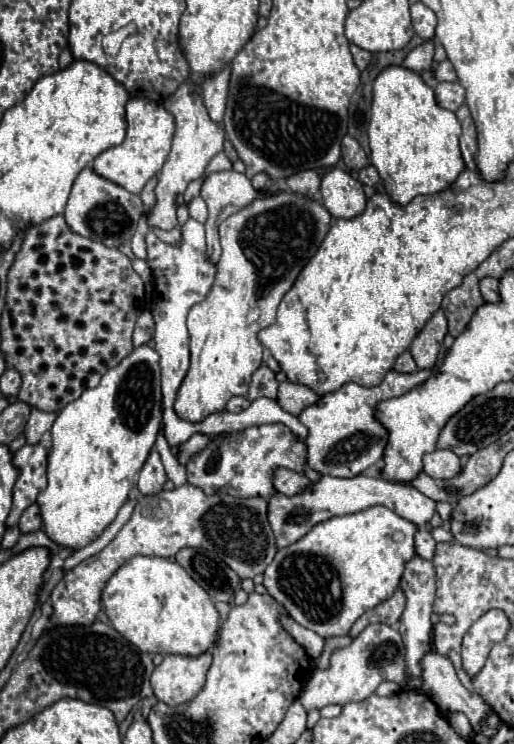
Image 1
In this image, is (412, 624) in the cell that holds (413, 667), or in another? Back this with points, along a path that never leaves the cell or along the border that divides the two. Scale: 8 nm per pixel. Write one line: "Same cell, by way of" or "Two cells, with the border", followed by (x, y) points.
Same cell, by way of (414, 646)

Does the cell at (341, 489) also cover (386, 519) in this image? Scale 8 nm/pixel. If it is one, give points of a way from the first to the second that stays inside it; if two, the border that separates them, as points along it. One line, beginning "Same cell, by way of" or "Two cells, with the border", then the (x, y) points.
Two cells, with the border (333, 517), (358, 513), (375, 505), (384, 505), (387, 509), (391, 509), (393, 513), (397, 513), (399, 517), (414, 523)

